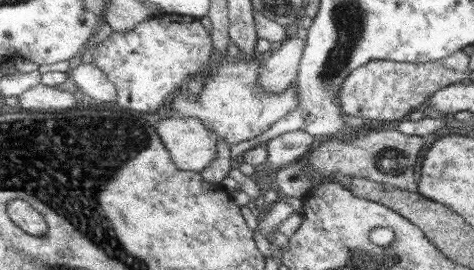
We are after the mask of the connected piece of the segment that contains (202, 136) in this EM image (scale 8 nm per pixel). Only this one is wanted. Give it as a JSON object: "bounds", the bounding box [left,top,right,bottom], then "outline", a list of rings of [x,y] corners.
{"bounds":[157,116,216,172],"outline":[[[168,116],[157,122],[157,132],[177,170],[199,172],[216,153],[216,140],[196,118]]]}

